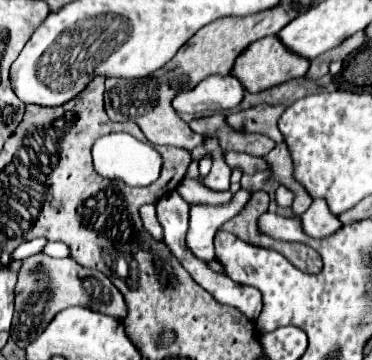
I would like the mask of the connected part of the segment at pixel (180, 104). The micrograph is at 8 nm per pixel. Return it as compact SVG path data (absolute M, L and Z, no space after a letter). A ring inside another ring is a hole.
M210 75L208 79L204 79L202 83L198 83L194 89L190 91L182 91L172 99L172 107L178 113L201 113L199 117L209 116L220 111L220 109L234 109L240 105L240 101L244 99L244 85L234 77L234 75Z

